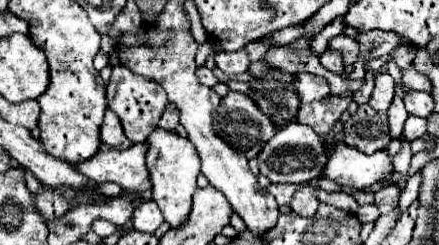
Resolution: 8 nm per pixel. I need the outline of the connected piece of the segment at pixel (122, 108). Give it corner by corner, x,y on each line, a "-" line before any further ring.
119,64
113,66
113,74
107,84
107,104
119,116
127,138
131,142
145,142
147,136
157,128
157,122
167,106
167,98
165,98
165,90
161,90
157,82
149,82
147,78
141,78

